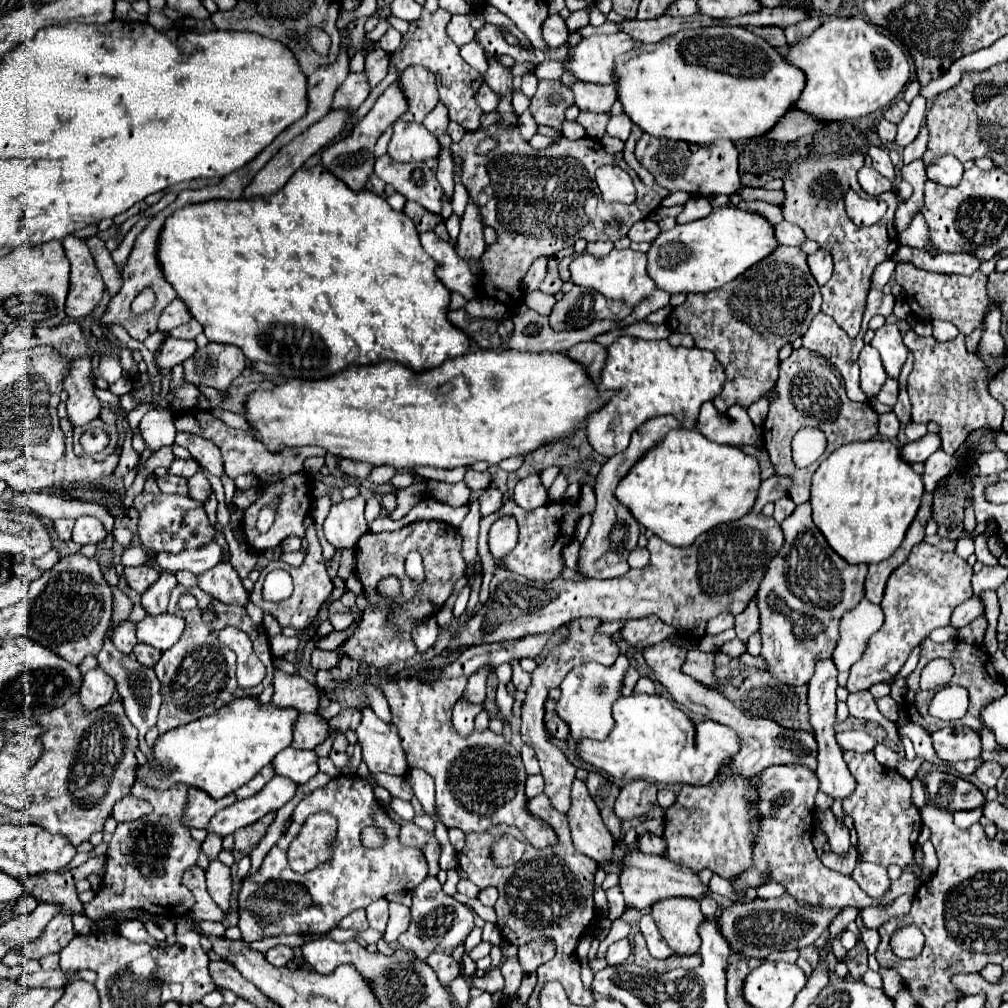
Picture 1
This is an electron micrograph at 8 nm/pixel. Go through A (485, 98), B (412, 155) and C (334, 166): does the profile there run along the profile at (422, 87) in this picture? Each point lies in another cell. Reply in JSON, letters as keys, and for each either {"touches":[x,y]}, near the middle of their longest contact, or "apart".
{"A":"apart","B":{"touches":[410,121]},"C":{"touches":[405,97]}}

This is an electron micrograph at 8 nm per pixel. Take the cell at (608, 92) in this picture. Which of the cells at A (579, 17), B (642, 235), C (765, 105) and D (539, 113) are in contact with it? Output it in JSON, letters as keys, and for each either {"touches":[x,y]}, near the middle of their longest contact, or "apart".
{"A":"apart","B":"apart","C":{"touches":[615,91]},"D":{"touches":[572,92]}}

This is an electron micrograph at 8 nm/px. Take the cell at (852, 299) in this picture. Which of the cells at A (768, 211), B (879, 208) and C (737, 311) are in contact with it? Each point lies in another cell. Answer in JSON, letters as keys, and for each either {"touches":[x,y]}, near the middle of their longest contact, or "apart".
{"A":{"touches":[781,213]},"B":{"touches":[863,198]},"C":{"touches":[821,297]}}

